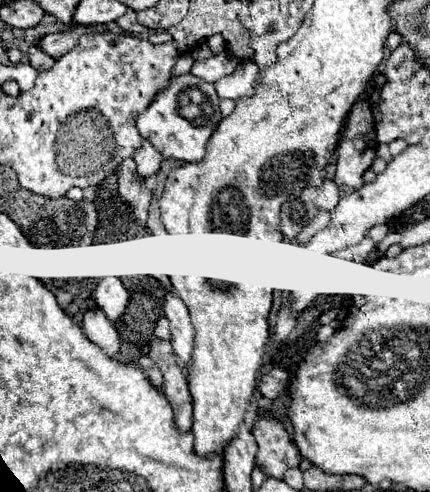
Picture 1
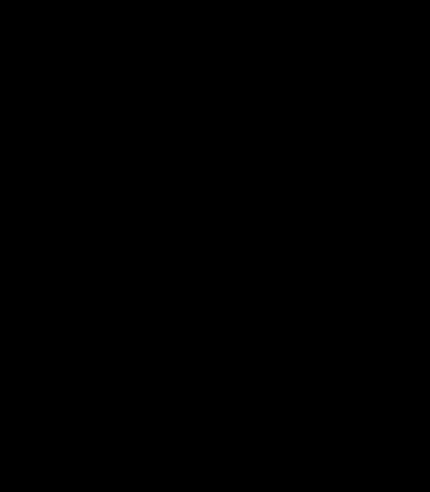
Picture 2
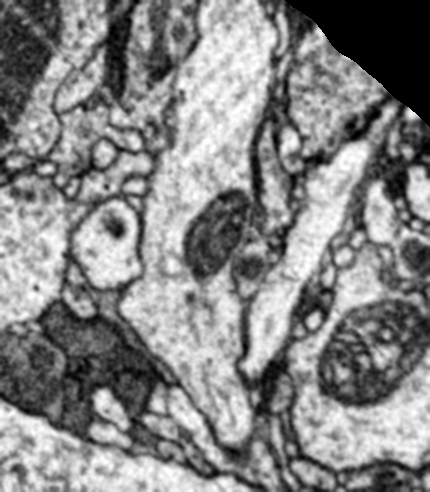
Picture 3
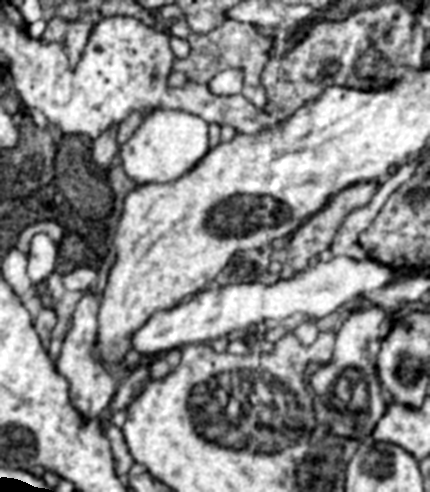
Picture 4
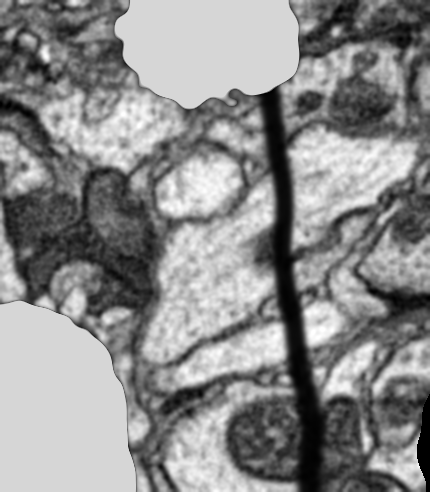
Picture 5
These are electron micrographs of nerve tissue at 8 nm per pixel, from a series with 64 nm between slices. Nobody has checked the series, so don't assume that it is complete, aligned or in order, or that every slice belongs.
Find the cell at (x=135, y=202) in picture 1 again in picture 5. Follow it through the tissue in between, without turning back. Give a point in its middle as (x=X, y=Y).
(x=138, y=180)

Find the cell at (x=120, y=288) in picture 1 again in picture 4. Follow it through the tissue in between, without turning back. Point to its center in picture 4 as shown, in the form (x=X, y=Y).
(x=43, y=251)

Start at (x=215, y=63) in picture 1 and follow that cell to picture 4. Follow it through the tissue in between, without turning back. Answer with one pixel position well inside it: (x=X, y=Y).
(x=125, y=67)

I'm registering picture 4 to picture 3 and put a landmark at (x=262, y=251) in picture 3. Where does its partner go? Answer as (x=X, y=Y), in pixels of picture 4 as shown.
(x=258, y=265)

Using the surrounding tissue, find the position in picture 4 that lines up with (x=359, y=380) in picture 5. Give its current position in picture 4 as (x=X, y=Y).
(x=365, y=348)

